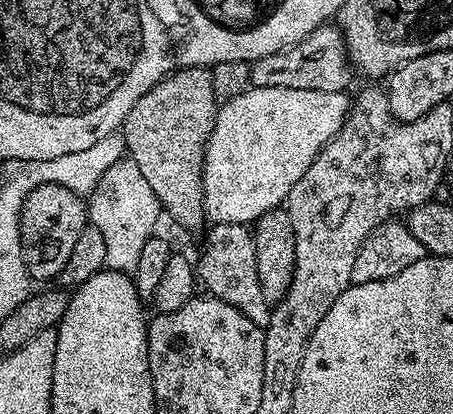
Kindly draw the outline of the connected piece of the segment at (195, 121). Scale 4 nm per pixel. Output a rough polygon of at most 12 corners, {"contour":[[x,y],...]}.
{"contour":[[208,68],[174,69],[119,130],[162,210],[204,230]]}

